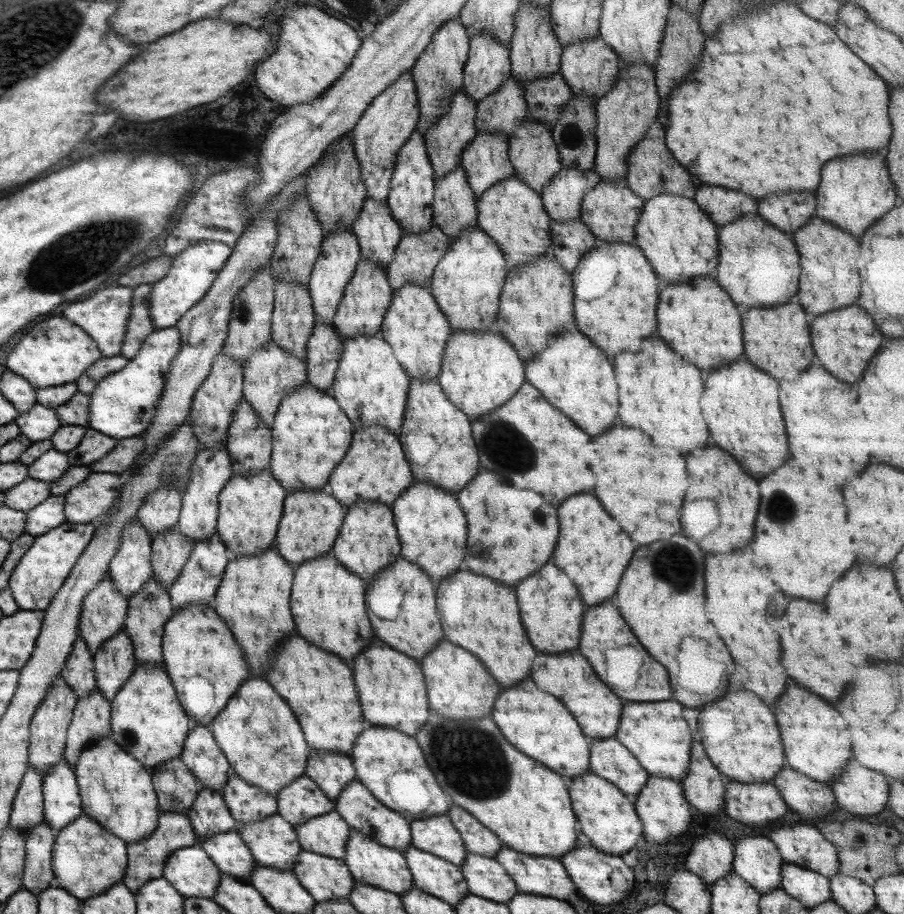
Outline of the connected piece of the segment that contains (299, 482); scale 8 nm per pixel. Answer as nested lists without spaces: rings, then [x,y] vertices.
[[[309,381],[289,390],[277,405],[270,426],[271,454],[268,469],[286,493],[326,490],[333,467],[341,461],[352,439],[351,421],[331,394],[315,389]]]

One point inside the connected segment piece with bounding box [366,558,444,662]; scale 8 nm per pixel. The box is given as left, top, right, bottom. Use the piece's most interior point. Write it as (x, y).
(416, 629)

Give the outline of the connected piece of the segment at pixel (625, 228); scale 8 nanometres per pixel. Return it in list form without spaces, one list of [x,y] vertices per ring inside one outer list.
[[[625,179],[621,181],[600,180],[581,200],[579,219],[589,229],[591,235],[599,241],[617,241],[635,245],[635,225],[641,215],[644,201],[633,193]]]

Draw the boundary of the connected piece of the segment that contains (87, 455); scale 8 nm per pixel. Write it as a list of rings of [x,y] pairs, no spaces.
[[[87,428],[77,447],[65,453],[67,462],[69,462],[69,466],[87,467],[107,454],[107,451],[111,451],[115,446],[115,441],[116,439],[99,434],[93,428]]]

